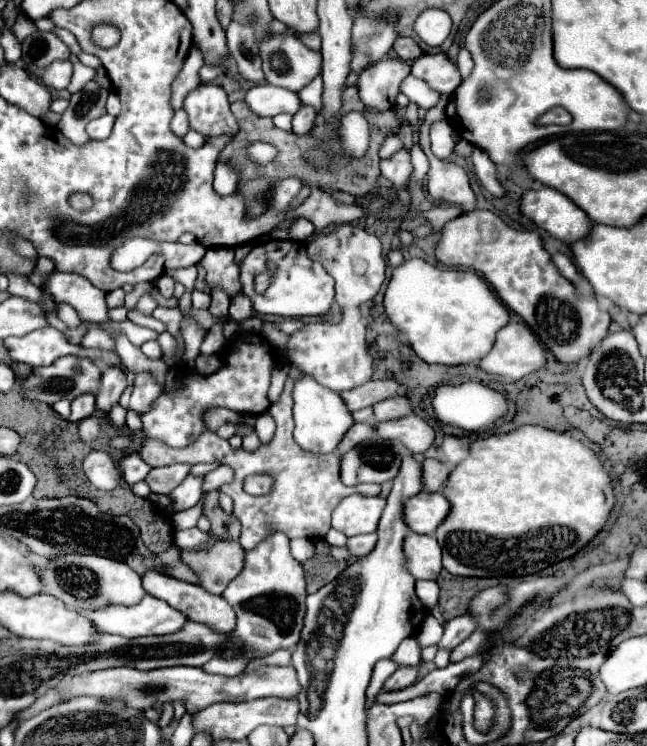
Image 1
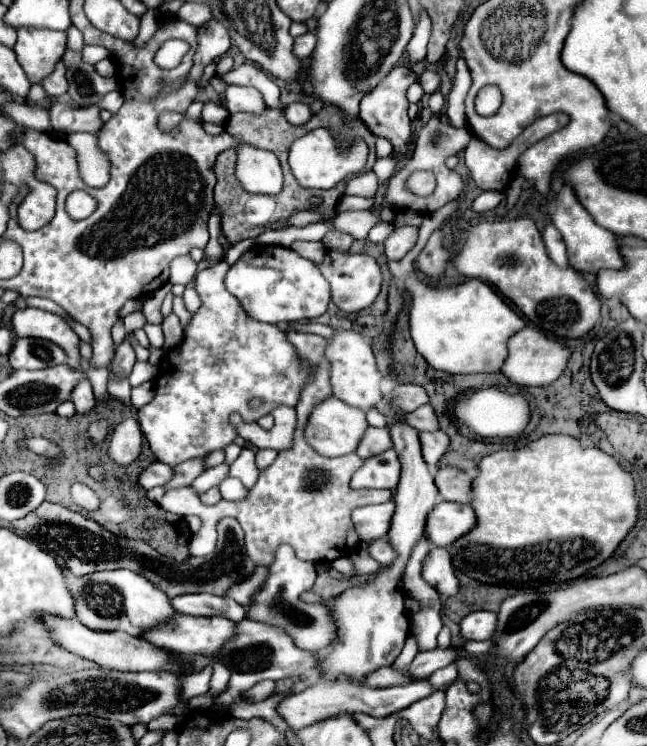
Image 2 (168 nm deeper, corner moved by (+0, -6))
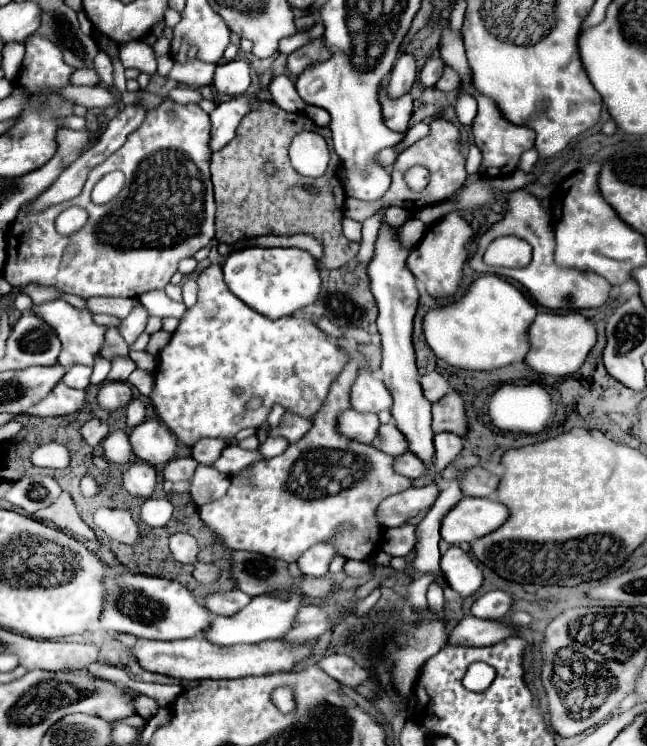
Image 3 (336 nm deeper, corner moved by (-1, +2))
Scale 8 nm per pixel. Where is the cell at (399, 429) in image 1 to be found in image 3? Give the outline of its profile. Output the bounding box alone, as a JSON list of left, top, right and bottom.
[434,431,464,473]

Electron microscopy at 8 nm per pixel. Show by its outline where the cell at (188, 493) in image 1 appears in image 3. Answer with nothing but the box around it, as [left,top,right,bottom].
[214,443,260,475]

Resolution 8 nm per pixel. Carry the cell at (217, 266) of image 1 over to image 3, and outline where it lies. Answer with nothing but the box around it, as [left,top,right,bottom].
[150,265,350,447]

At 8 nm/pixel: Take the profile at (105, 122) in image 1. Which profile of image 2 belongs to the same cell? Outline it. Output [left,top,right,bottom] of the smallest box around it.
[49,103,103,135]

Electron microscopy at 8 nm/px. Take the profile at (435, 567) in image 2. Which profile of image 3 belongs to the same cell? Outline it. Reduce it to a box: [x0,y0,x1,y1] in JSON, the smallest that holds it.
[440,545,484,597]

